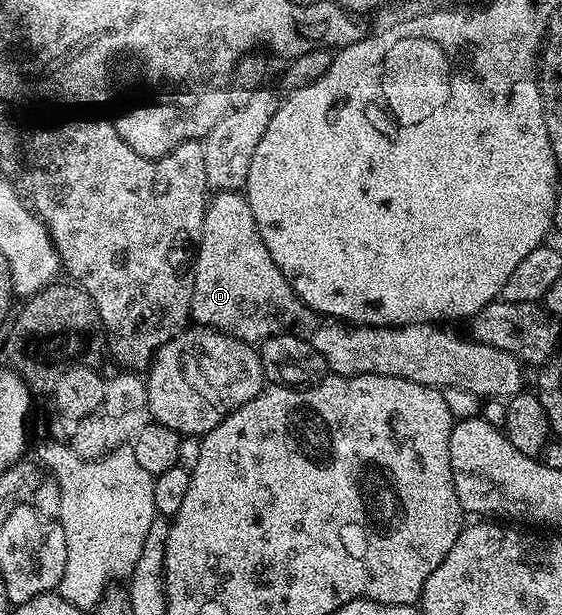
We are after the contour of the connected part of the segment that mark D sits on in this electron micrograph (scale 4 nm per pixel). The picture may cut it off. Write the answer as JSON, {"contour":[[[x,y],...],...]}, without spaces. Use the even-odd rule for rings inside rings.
{"contour":[[[240,191],[217,192],[206,210],[207,229],[208,234],[200,241],[200,258],[196,261],[200,274],[196,277],[196,285],[194,281],[194,292],[190,297],[191,316],[193,313],[201,326],[249,343],[263,343],[266,338],[280,337],[283,333],[303,334],[304,324],[313,320],[314,314],[290,287],[278,263],[270,259],[270,251],[254,223],[254,211],[250,211],[247,196]]]}

